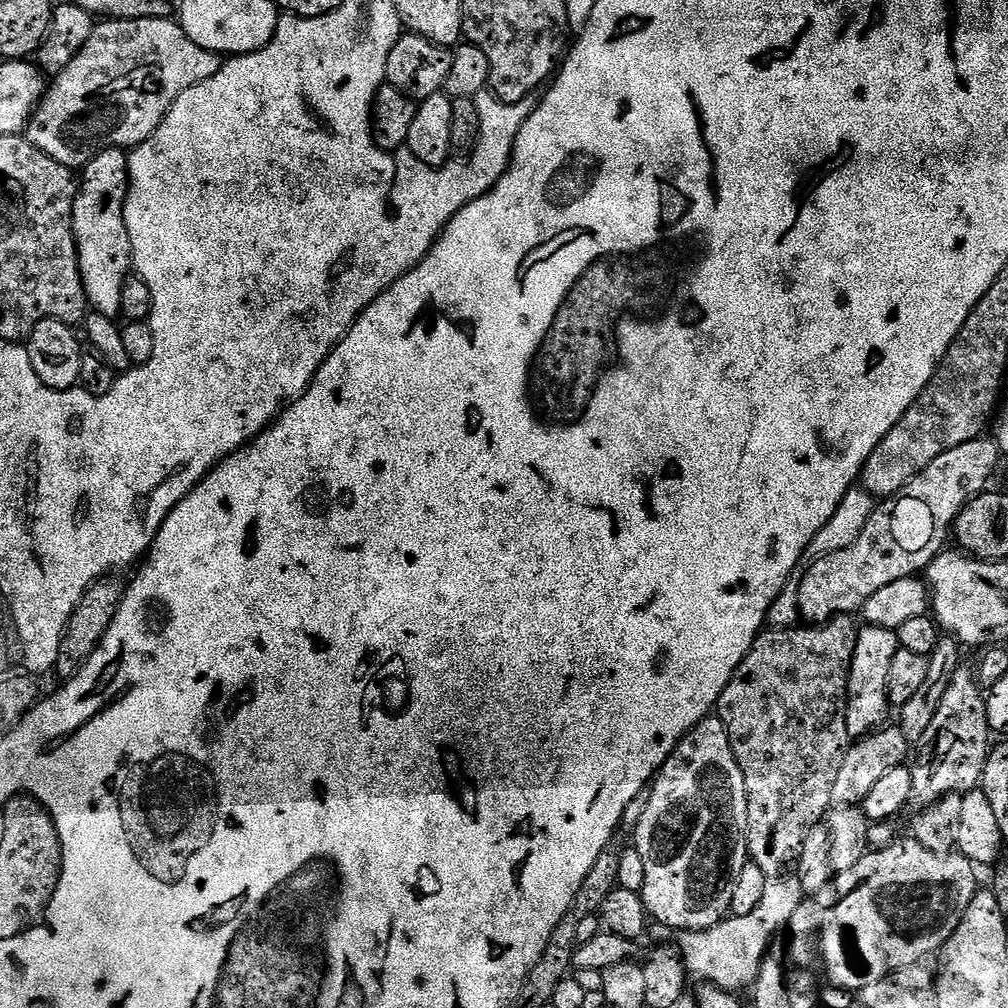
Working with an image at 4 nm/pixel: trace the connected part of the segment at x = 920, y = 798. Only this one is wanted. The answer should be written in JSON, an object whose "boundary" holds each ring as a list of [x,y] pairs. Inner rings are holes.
{"boundary":[[[961,666],[950,678],[938,714],[930,721],[926,734],[918,741],[912,769],[912,804],[936,804],[944,796],[973,791],[983,781],[984,767],[990,751],[987,722],[987,699],[971,667]],[[916,756],[916,761],[915,760]]]}

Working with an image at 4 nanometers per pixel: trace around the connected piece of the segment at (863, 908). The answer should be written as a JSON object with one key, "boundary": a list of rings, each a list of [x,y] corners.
{"boundary":[[[896,838],[885,848],[865,852],[863,858],[854,862],[854,866],[850,866],[850,870],[842,870],[842,874],[838,874],[826,886],[822,886],[822,890],[805,895],[798,910],[794,910],[790,925],[792,941],[788,944],[788,952],[792,955],[793,962],[796,963],[793,965],[797,969],[807,970],[813,974],[821,972],[828,979],[827,983],[831,987],[845,988],[848,992],[855,994],[860,989],[871,986],[873,982],[878,982],[878,978],[886,978],[886,974],[890,974],[894,970],[927,961],[927,956],[931,952],[932,955],[939,953],[944,943],[954,934],[954,930],[958,930],[958,922],[962,922],[962,914],[966,914],[970,902],[974,902],[974,894],[978,890],[975,871],[977,872],[977,869],[972,861],[967,860],[965,856],[946,852],[931,852],[926,850],[926,846],[922,846],[917,840],[911,838],[905,838],[905,840]]]}

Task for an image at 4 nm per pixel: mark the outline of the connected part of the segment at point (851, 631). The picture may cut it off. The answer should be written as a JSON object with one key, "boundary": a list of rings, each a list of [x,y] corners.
{"boundary":[[[838,616],[829,620],[823,626],[793,626],[791,628],[778,628],[775,630],[761,631],[756,637],[752,648],[742,658],[738,670],[734,670],[734,678],[722,690],[720,700],[716,703],[715,711],[720,720],[726,726],[726,734],[730,738],[730,746],[734,750],[734,758],[742,770],[742,778],[746,782],[746,794],[748,795],[748,855],[751,863],[762,870],[770,878],[779,878],[789,871],[788,868],[797,863],[800,851],[809,834],[818,826],[821,820],[828,815],[833,807],[832,795],[834,794],[834,782],[838,779],[838,770],[842,770],[842,758],[850,747],[850,737],[846,726],[846,710],[848,709],[848,671],[854,658],[854,646],[856,645],[856,633],[858,624],[855,624],[852,616]]]}

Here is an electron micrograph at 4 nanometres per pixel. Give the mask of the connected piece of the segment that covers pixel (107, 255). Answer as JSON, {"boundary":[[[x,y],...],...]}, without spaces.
{"boundary":[[[103,148],[89,164],[84,165],[78,176],[72,211],[72,229],[88,307],[113,318],[120,316],[122,286],[133,271],[130,234],[124,217],[124,203],[128,197],[128,158],[129,153],[123,148]]]}

